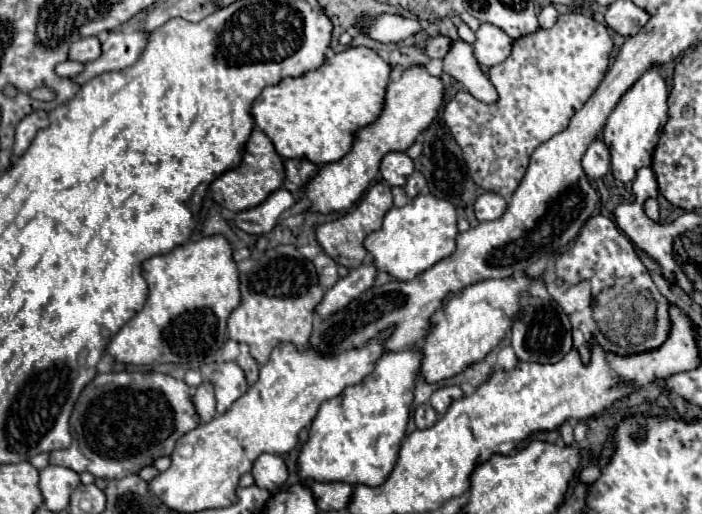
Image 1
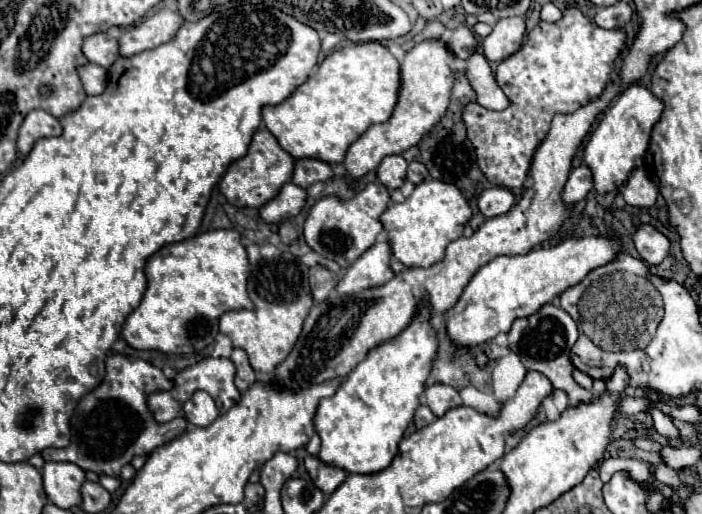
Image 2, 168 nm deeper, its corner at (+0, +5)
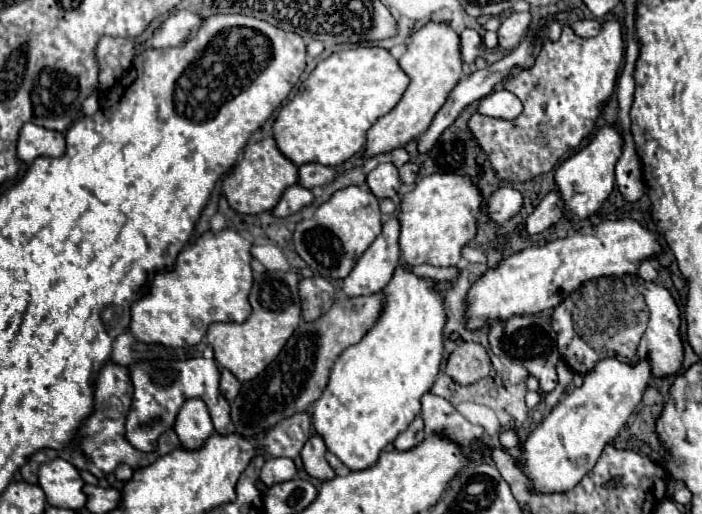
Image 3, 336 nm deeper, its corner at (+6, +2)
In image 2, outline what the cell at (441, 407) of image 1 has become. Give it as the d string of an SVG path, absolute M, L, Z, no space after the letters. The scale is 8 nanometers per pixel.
M435 384L435 386L429 386L425 390L425 396L427 396L427 406L431 408L431 412L439 418L443 416L445 412L461 406L461 396L455 388L451 386L443 386L443 384Z

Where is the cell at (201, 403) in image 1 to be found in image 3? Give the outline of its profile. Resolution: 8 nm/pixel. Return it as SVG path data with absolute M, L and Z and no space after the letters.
M185 401L175 421L175 433L179 435L185 449L201 447L203 441L215 433L209 409L205 409L205 401Z

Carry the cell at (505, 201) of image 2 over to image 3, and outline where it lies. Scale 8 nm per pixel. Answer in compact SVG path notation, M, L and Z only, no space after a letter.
M499 187L497 191L491 193L491 197L487 201L487 215L495 223L505 223L507 219L511 219L513 215L519 213L521 205L523 205L523 199L517 189Z

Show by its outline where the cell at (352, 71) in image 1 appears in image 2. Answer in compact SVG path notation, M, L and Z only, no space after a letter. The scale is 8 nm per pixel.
M367 42L367 44L351 44L339 50L333 50L307 78L305 84L301 84L287 100L283 100L279 106L267 106L263 108L263 122L269 128L269 132L277 138L279 146L287 150L293 158L315 158L329 164L343 162L349 146L373 124L387 122L393 114L393 108L397 104L401 86L399 76L399 62L397 58L379 42Z

